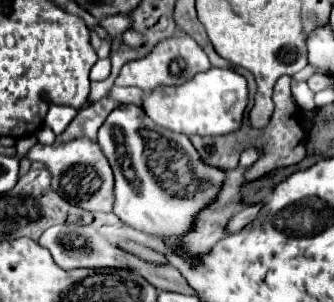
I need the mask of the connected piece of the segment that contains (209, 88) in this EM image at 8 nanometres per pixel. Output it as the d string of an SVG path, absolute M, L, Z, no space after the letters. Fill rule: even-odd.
M210 68L208 72L200 72L188 84L178 88L166 86L156 88L148 96L144 96L144 110L146 114L162 128L172 132L180 132L186 136L200 134L200 136L224 136L232 134L240 128L244 110L248 106L248 88L246 78L230 68Z

